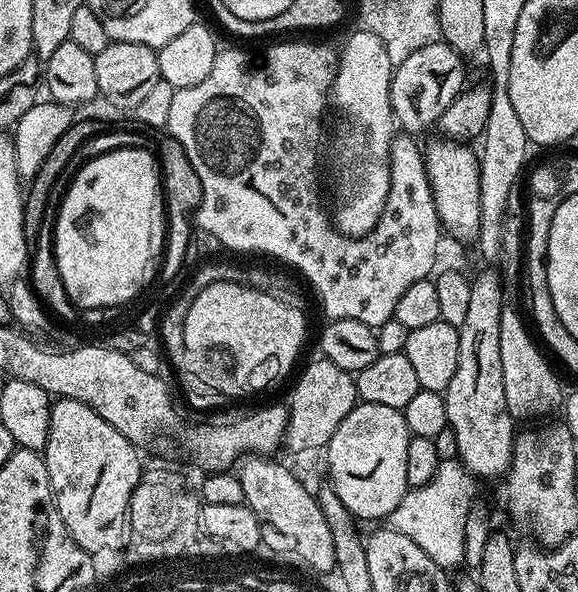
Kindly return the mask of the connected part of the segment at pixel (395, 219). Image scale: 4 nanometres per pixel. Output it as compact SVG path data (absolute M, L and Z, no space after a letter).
M283 41L280 45L269 46L264 51L263 57L254 57L253 54L246 53L243 49L220 48L213 59L213 71L209 71L209 75L205 75L205 79L201 79L197 87L175 90L173 103L169 106L166 132L173 139L177 139L177 143L181 143L185 155L189 155L189 163L193 163L194 180L197 182L199 192L193 217L202 232L209 237L214 237L220 246L224 245L227 249L236 249L239 253L264 253L267 257L276 257L277 260L284 261L284 263L279 262L284 266L292 265L292 267L287 267L294 270L307 285L311 284L312 291L319 296L319 305L323 308L324 318L332 321L357 319L357 323L378 327L394 318L397 299L401 299L401 295L405 295L405 291L413 283L426 281L436 272L435 256L439 253L441 226L437 207L433 203L431 184L423 167L423 154L420 146L415 146L416 138L411 135L399 135L392 140L389 193L385 199L385 207L371 231L364 234L363 237L346 237L335 228L328 210L326 208L323 210L323 205L319 202L319 136L323 133L323 112L326 111L327 105L329 109L331 81L335 78L336 64L336 50L334 48L331 50L327 45L318 45L315 41Z

